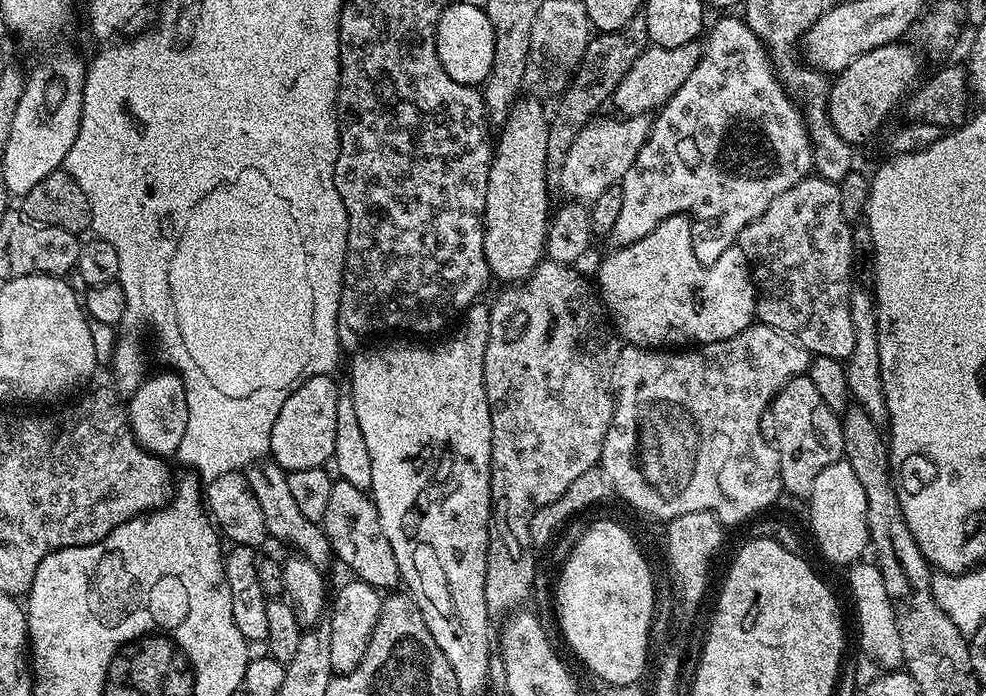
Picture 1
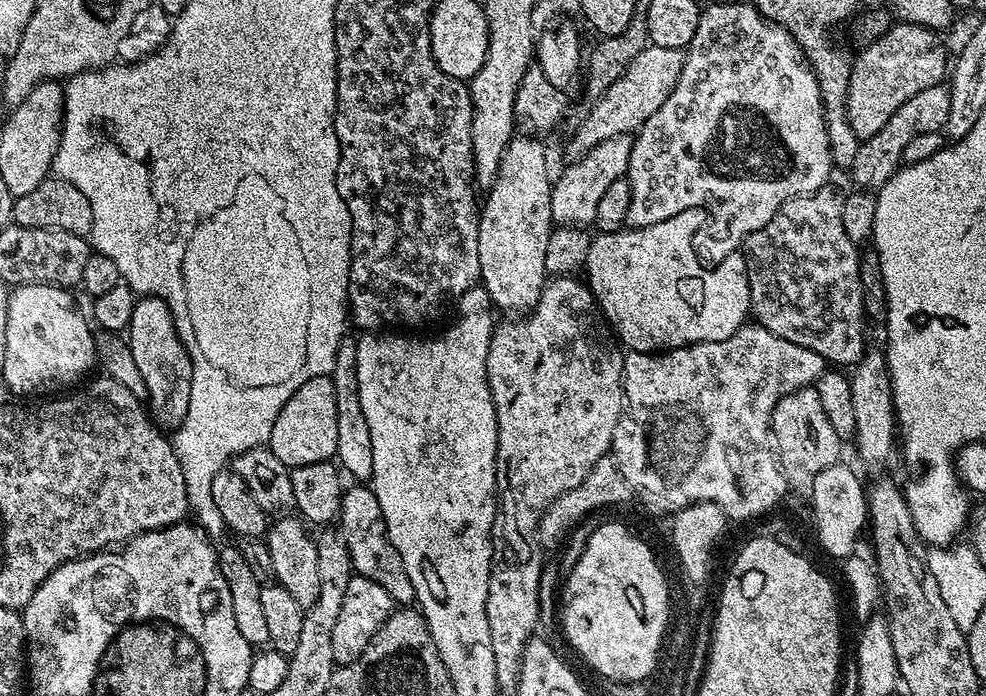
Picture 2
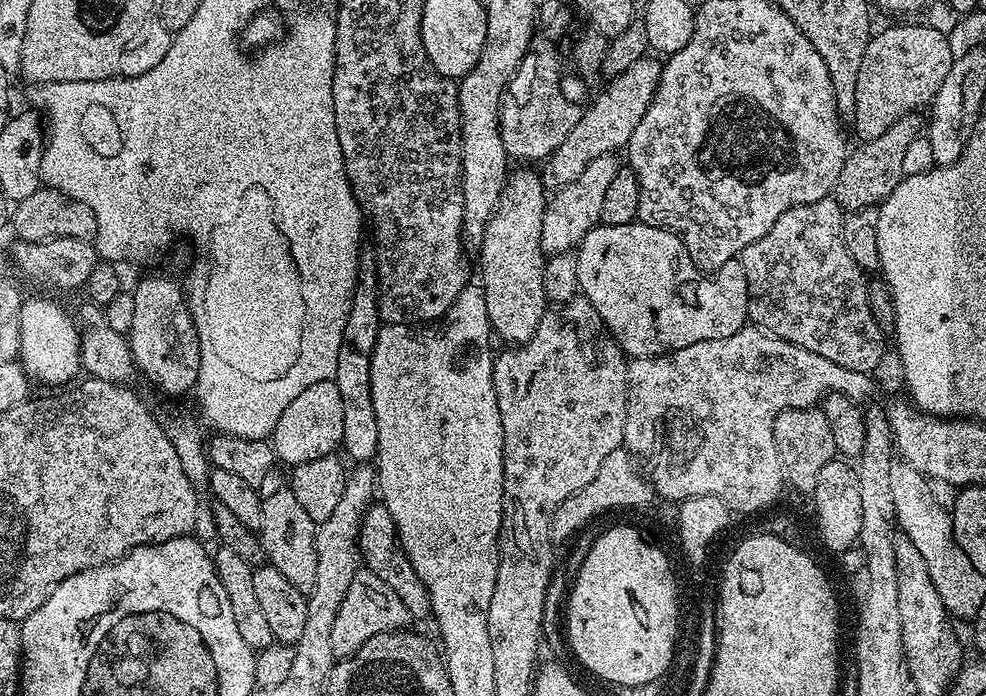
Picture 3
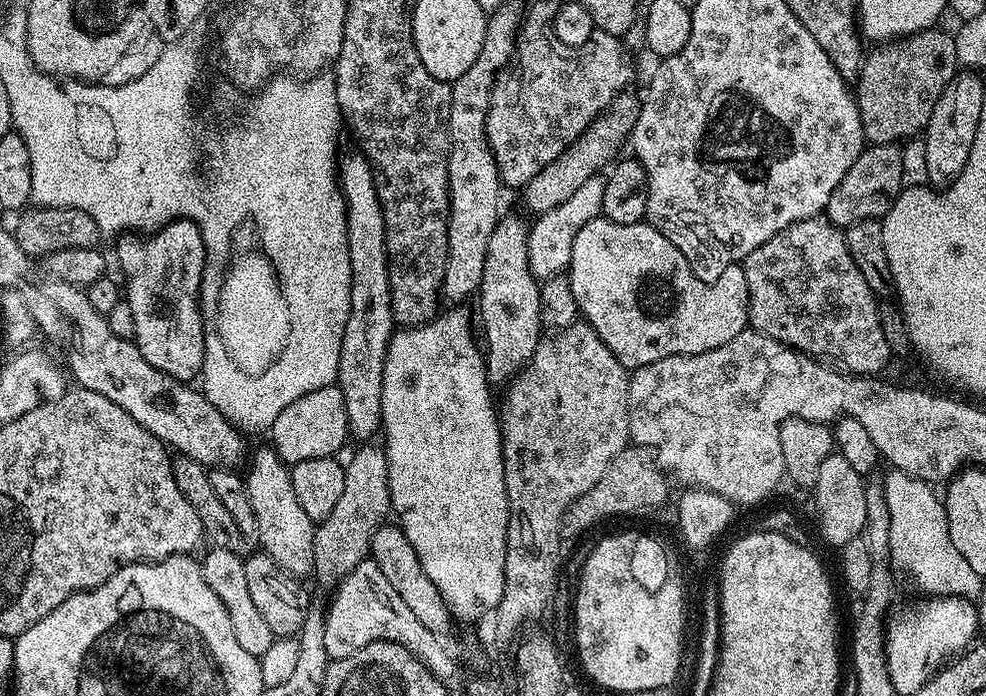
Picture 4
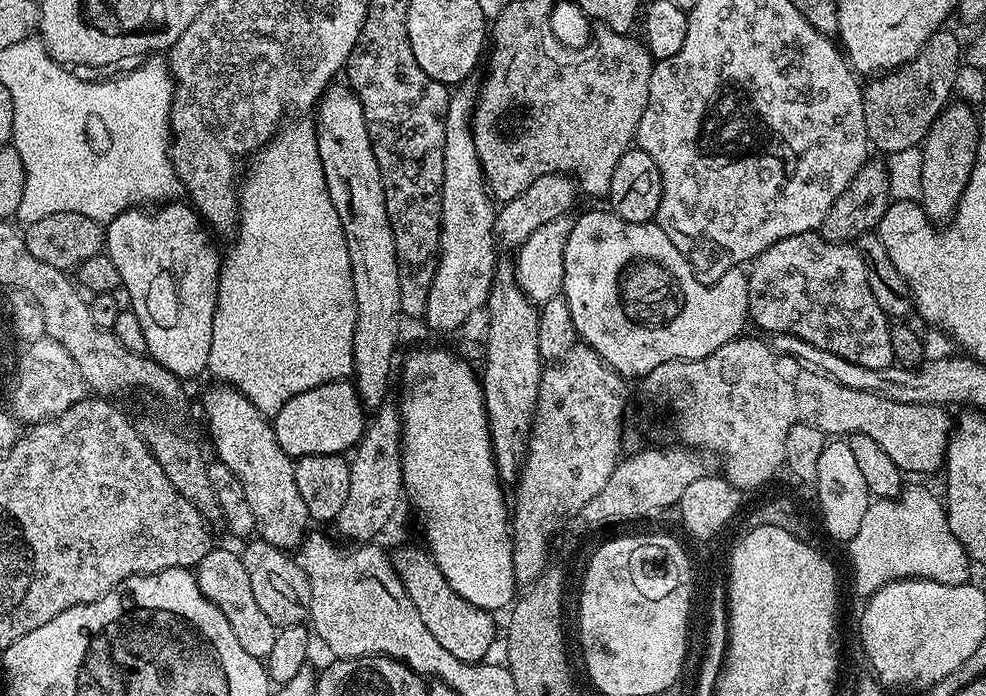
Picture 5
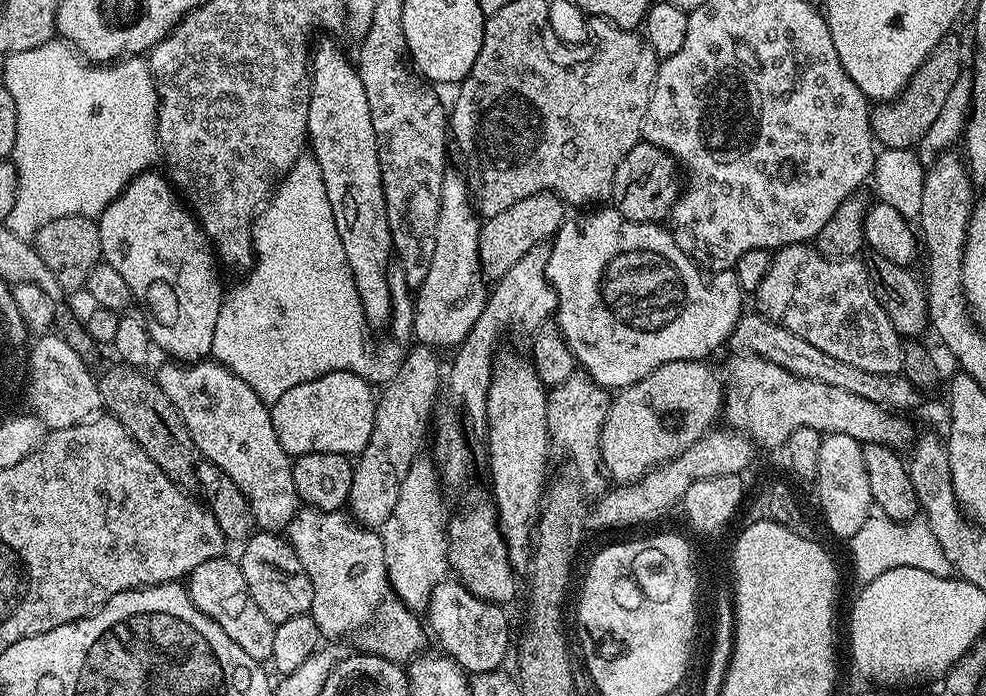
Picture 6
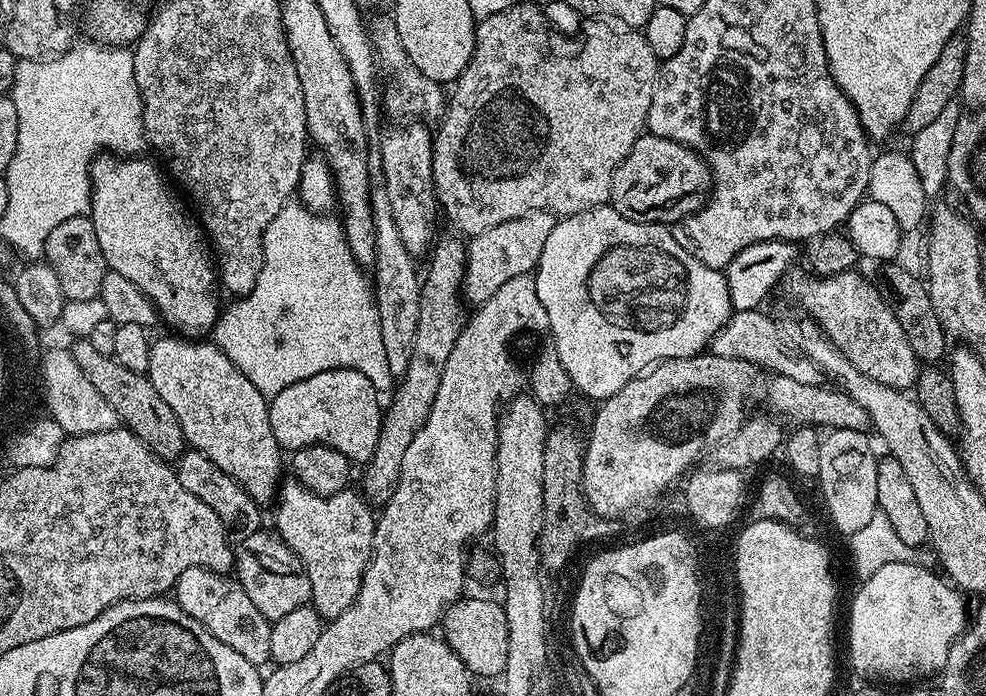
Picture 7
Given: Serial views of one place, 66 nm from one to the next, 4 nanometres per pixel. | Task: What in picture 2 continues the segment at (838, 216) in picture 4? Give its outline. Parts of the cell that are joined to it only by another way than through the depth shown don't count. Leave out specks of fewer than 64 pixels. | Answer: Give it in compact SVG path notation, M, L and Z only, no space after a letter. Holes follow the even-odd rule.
M941 82L930 86L930 90L922 90L919 94L914 94L907 102L902 102L894 114L874 134L874 138L866 138L860 141L858 154L854 154L854 162L850 169L850 175L857 189L860 190L879 190L892 175L902 167L901 156L906 146L919 135L940 132L944 127L946 118L950 114L950 94L948 84Z

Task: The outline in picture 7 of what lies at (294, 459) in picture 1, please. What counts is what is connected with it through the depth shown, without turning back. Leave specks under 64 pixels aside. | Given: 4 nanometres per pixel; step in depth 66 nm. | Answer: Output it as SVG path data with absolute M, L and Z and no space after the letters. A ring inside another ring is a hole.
M335 368L322 374L314 374L314 378L306 378L302 382L294 382L294 386L286 386L271 397L268 413L270 414L270 430L274 430L274 438L280 443L281 449L295 450L311 444L325 444L342 454L356 466L367 465L368 459L378 446L378 434L382 419L382 400L376 387L358 370Z

